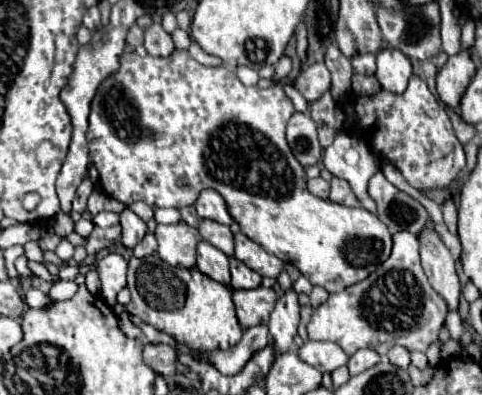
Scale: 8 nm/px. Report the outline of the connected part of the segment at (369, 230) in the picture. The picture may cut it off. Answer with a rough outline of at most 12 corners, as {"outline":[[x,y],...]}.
{"outline":[[187,50],[121,56],[87,132],[129,206],[201,190],[311,284],[391,254],[387,226],[307,190],[281,84]]}

